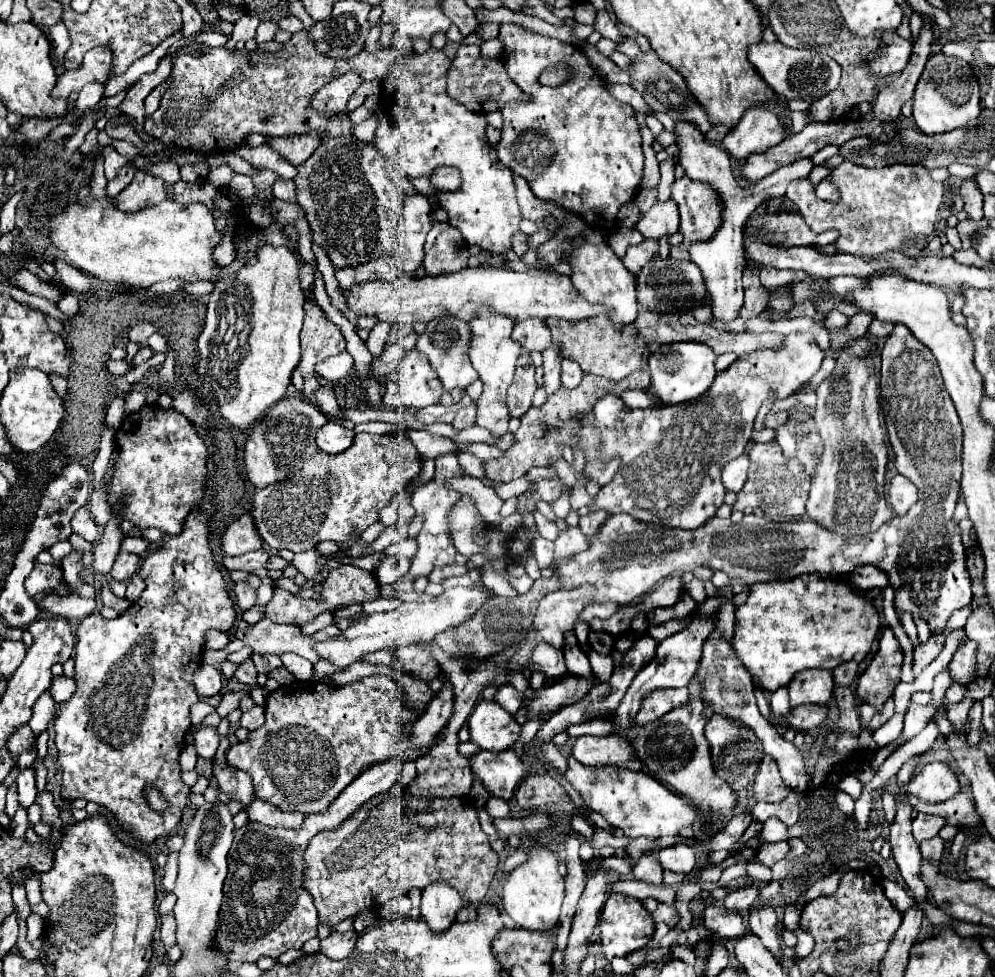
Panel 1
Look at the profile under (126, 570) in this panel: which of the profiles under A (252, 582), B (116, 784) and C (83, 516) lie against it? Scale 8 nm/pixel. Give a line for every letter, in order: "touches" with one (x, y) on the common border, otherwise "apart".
A: apart
B: touches (139, 565)
C: apart

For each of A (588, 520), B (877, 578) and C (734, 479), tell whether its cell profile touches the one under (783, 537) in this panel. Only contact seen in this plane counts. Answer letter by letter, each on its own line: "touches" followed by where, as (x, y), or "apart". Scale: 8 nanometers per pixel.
A: touches (599, 529)
B: touches (873, 566)
C: apart

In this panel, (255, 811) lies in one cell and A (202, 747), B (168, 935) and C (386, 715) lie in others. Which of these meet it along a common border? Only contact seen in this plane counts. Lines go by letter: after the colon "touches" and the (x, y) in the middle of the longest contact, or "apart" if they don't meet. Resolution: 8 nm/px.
A: apart
B: apart
C: touches (278, 806)

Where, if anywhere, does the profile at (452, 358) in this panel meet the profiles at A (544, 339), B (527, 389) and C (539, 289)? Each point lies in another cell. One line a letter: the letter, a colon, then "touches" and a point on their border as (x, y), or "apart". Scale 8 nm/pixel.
A: apart
B: apart
C: touches (449, 316)

